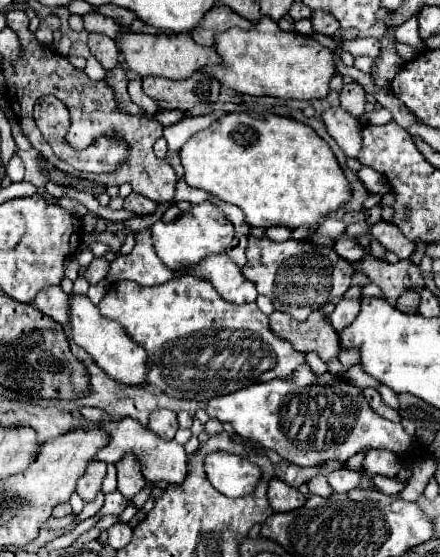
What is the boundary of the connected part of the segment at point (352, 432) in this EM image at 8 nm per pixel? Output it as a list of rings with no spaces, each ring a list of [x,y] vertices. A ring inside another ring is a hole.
[[[309,367],[297,369],[297,373],[285,381],[249,385],[249,389],[213,397],[205,411],[211,419],[233,425],[239,437],[255,441],[301,467],[329,459],[347,461],[361,449],[387,449],[405,463],[411,451],[411,437],[403,431],[401,423],[373,413],[359,387],[331,373],[315,375]]]

